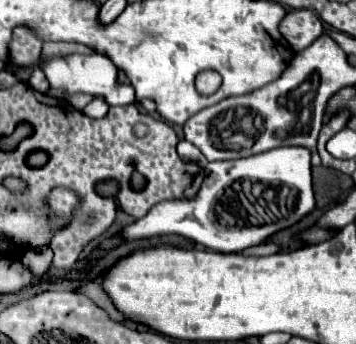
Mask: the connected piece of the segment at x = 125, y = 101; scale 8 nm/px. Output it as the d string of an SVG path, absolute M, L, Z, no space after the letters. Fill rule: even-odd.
M69 55L69 57L57 57L43 63L43 71L47 75L47 81L51 89L63 91L67 97L73 97L75 93L89 93L95 97L103 97L111 107L123 107L135 103L135 93L129 83L119 83L119 71L117 67L103 55Z

